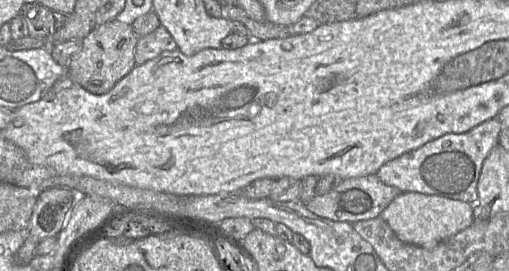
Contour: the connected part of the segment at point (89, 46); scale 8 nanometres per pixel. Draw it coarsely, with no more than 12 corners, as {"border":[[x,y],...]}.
{"border":[[116,20],[96,26],[67,73],[105,94],[135,67],[138,39]]}

